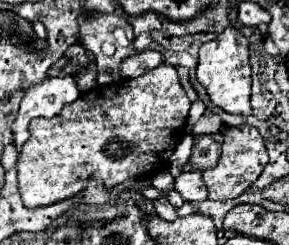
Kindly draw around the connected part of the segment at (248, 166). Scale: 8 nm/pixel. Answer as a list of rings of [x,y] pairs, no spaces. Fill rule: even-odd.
[[[237,126],[227,128],[224,132],[222,154],[213,169],[203,171],[202,177],[208,189],[208,199],[213,201],[229,200],[241,196],[263,172],[267,160],[267,150],[263,138],[253,126]]]

